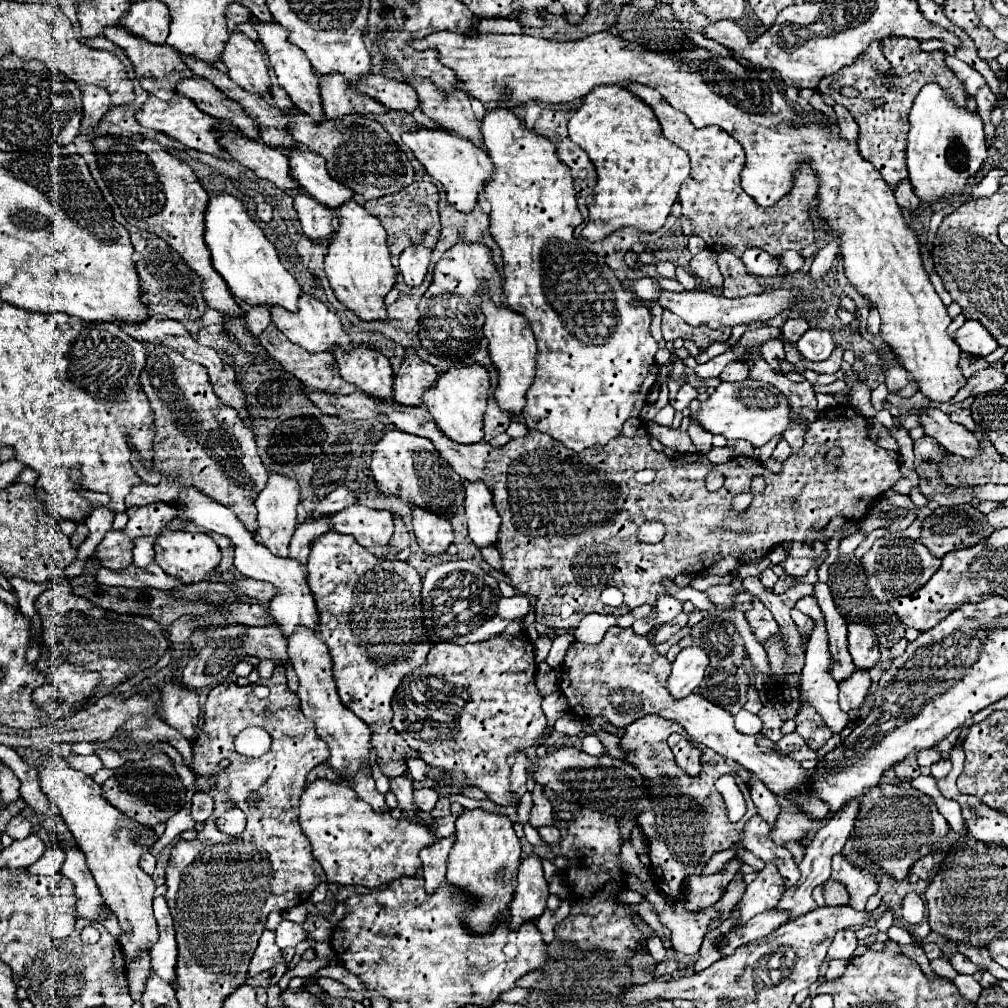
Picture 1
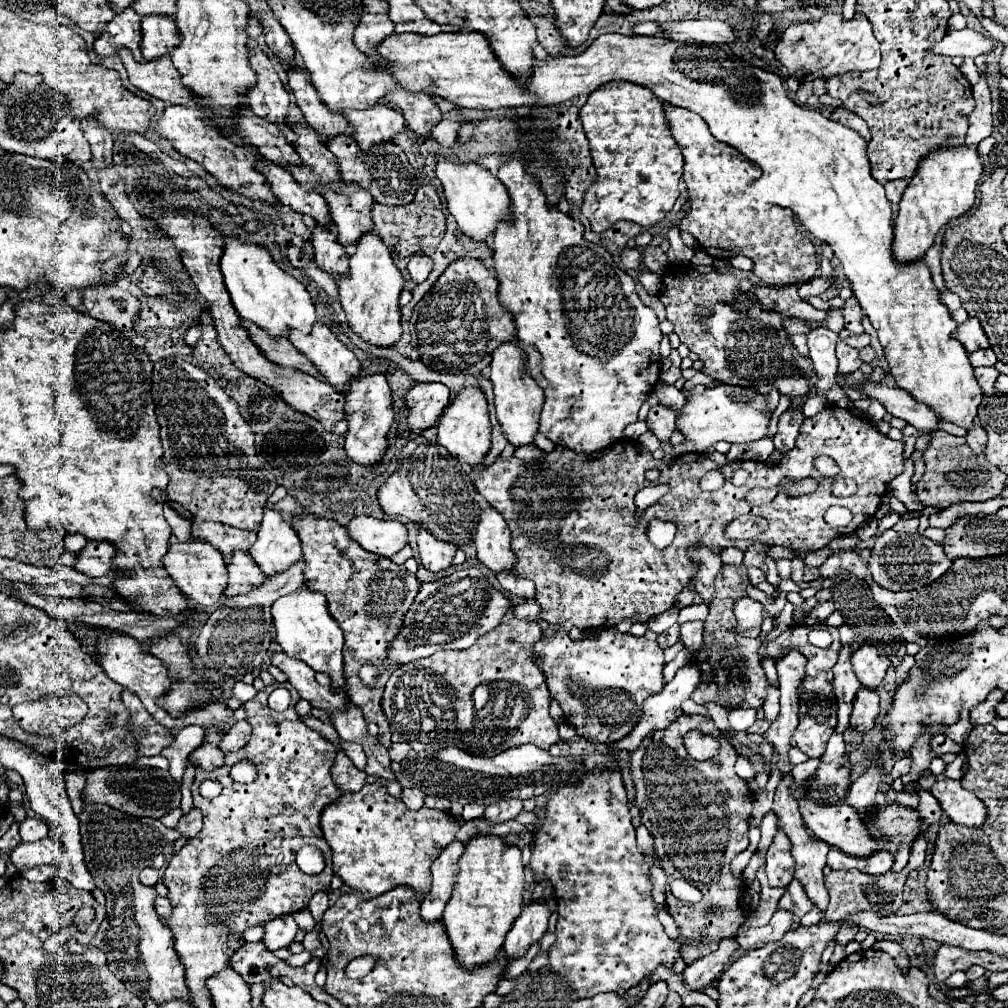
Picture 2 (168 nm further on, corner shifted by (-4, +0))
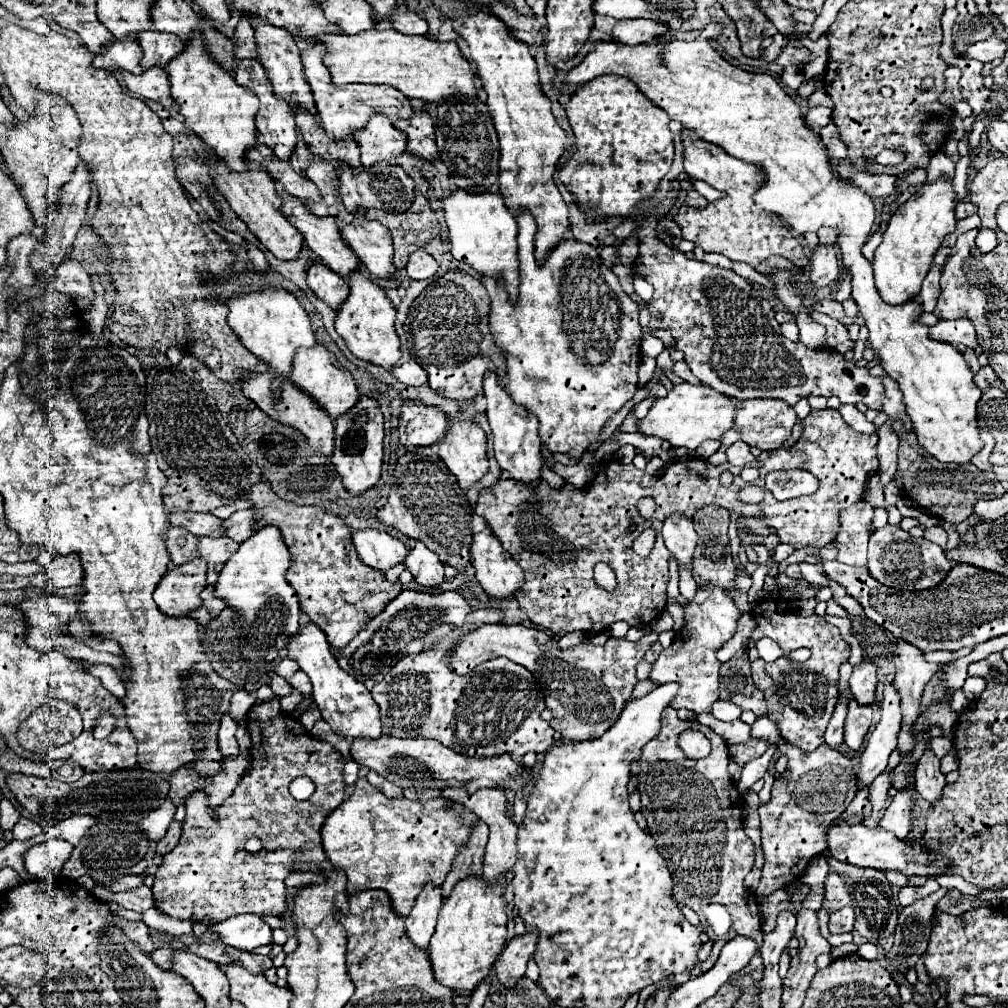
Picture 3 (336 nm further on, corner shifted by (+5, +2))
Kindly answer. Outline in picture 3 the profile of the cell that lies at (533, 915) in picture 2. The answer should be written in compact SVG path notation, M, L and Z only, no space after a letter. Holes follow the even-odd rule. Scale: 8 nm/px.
M537 932L515 936L501 952L495 962L495 974L505 988L517 986L517 982L525 976L527 962L535 954L537 948Z

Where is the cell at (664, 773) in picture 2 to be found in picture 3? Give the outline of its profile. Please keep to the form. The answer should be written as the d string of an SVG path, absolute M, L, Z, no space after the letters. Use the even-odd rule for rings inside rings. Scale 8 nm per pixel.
M671 708L663 712L661 732L657 738L647 742L639 758L641 812L647 818L649 834L653 834L661 856L667 860L667 868L675 884L673 896L685 906L691 906L695 912L699 912L703 904L708 904L703 906L702 911L716 938L727 936L725 940L715 942L715 950L699 964L699 968L693 968L693 976L701 976L713 968L721 946L735 936L753 938L759 948L763 944L757 900L753 894L749 896L743 886L743 878L753 868L753 852L749 852L753 848L741 846L753 846L753 842L743 832L743 802L733 782L729 790L727 764L729 752L723 738L695 720L679 720L677 712ZM689 728L699 730L709 738L711 754L707 760L689 760L679 748L677 738Z

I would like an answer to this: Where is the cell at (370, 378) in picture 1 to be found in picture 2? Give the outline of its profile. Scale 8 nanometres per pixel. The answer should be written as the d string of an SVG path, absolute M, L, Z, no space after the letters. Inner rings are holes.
M362 374L350 382L350 390L346 392L346 414L348 414L348 432L346 432L346 454L350 460L360 464L376 464L382 460L388 442L386 434L394 420L392 410L392 392L384 374Z

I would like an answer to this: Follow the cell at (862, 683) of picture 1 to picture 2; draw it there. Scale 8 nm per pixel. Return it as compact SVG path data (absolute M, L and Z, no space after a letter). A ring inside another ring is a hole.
M860 688L858 696L854 698L850 724L860 732L868 732L874 726L878 712L880 712L880 708L878 708L878 692L870 690L870 688Z

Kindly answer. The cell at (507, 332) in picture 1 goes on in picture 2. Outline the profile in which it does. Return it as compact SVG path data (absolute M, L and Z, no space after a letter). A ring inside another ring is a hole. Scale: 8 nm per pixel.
M510 340L500 344L492 352L492 372L490 380L494 384L494 404L496 404L496 416L498 422L512 446L522 446L522 444L532 444L534 434L538 432L538 420L540 420L540 410L544 404L544 394L542 388L536 384L536 380L530 374L524 374L524 364L526 364L526 354L522 348L518 348L518 340Z

